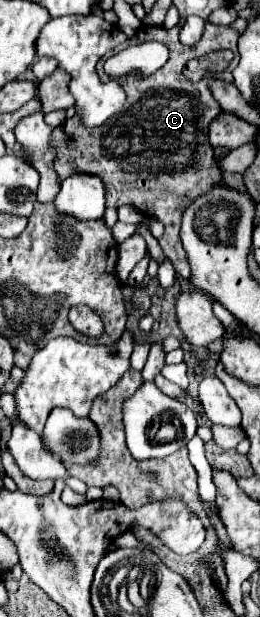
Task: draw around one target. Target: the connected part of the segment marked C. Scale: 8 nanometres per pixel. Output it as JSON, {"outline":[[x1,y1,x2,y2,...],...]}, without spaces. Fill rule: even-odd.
{"outline":[[206,21,206,27,204,27,204,33,202,33,202,39,192,45,192,47,186,47,180,43,180,29,182,29,182,23,178,23,176,27,172,29,166,29,166,27,140,27,138,33,130,39,130,43,144,43,144,41,160,41,160,43,170,43,170,61,158,69,156,73,152,73,150,77,142,77,142,79,128,79,124,81,124,91,126,91,126,107,114,115,112,119,108,119,102,127,96,127,96,129,86,129,80,125,80,119,78,117,72,117,68,119,62,129,54,129,52,133,52,143,54,143,54,149,56,149,56,161,54,161,54,167,60,175,60,179,72,175,72,173,92,173,92,175,98,175,102,177,102,181,106,183,106,191,108,191,108,207,120,207,120,205,126,205,126,203,134,203,144,215,148,217,156,217,164,223,166,231,162,235,162,239,158,241,164,255,174,263,176,267,176,273,182,277,182,279,188,279,190,277,190,267,188,267,188,261,186,261,186,253,182,249,182,243,180,243,180,221,182,221,182,211,184,207,188,207,194,197,206,193,210,187,222,183,222,175,220,171,216,169,214,165,214,151,208,143,208,125,210,121,222,113,222,109,218,107,218,103,212,99,208,87,206,87,206,81,208,77,204,77,202,81,198,83,192,83,188,81,184,75,182,75,182,67,186,65,186,61,198,57,198,55,204,55,208,53,208,49,230,49,234,51,234,65,238,63,238,37,240,33,232,27,220,27,220,25,212,25]]}

